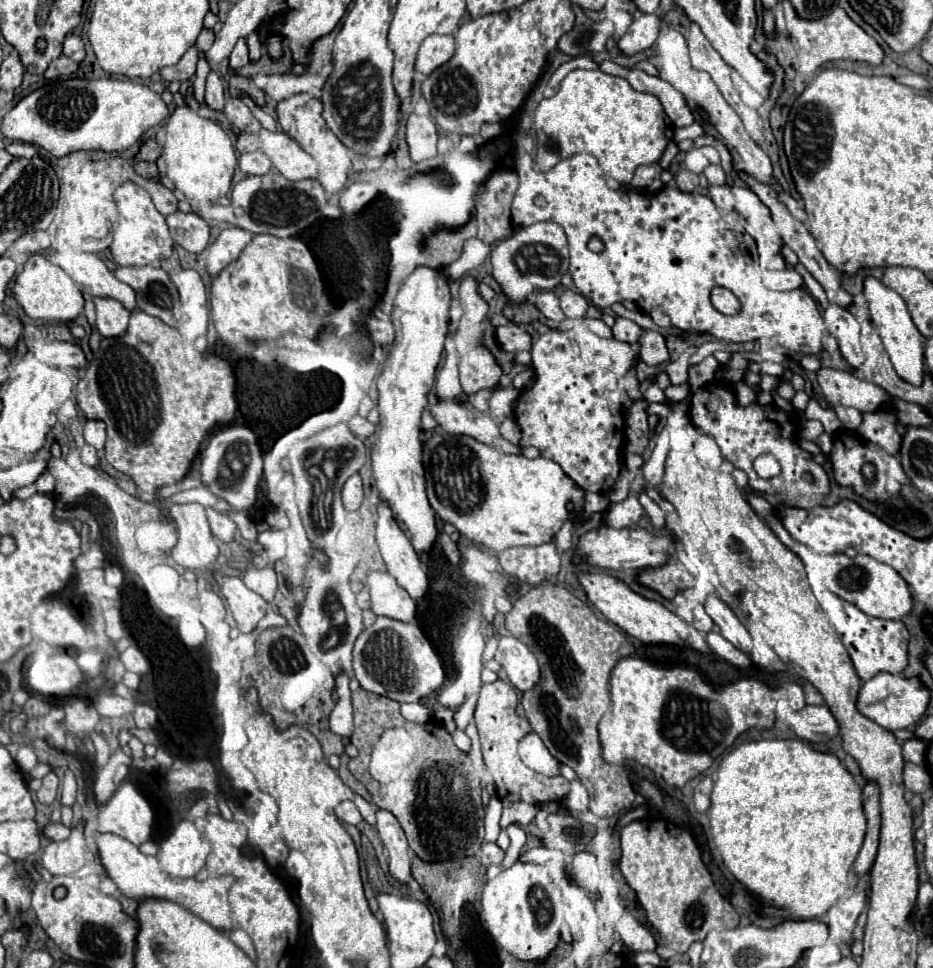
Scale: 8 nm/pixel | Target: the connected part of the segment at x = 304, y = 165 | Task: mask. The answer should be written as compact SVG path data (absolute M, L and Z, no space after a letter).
M259 131L261 139L261 151L269 157L271 165L287 179L299 181L299 179L315 179L319 175L319 165L311 155L307 155L295 139L291 139L287 133L281 131Z

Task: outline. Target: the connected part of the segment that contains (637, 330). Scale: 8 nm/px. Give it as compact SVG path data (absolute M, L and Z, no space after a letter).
M615 317L613 337L615 337L617 341L635 343L635 341L639 341L641 333L643 333L643 329L641 329L637 323L633 323L633 321L629 321L629 319L623 319L623 317Z

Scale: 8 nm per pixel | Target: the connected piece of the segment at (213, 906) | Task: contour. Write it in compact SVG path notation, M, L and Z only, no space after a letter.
M99 833L97 847L99 847L99 855L103 857L103 867L107 875L115 881L121 893L127 895L129 899L137 899L137 901L149 899L149 897L167 899L167 901L183 905L185 909L189 909L191 913L195 913L197 917L201 917L203 921L207 921L219 931L231 931L235 927L235 923L231 923L231 907L227 899L229 887L235 885L233 875L211 875L211 871L207 871L207 861L205 861L205 865L197 873L203 872L203 883L197 881L197 875L195 877L171 877L159 867L155 857L141 853L133 843L113 833Z

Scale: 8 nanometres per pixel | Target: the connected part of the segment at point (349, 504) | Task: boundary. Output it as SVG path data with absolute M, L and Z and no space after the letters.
M355 473L355 475L351 475L351 477L347 479L347 483L343 485L341 497L343 497L343 505L345 505L347 511L359 509L359 505L361 505L361 501L363 501L363 483L361 483L359 473Z

